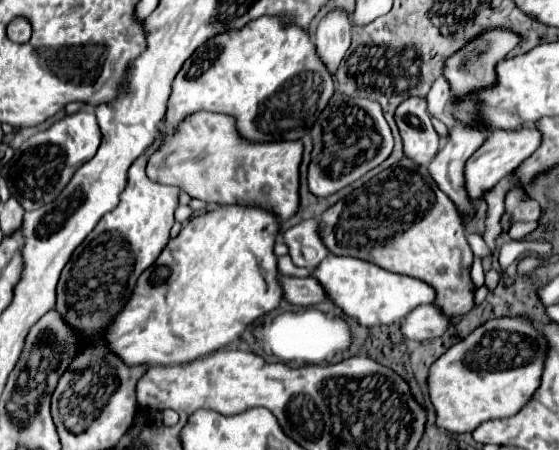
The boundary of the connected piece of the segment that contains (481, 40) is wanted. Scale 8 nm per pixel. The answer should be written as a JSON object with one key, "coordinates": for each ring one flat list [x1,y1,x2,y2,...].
{"coordinates":[[490,28,490,30,482,32,482,34,478,34,474,40,470,40,466,46,462,46,456,54,452,54,444,62,444,70,442,70,442,76,450,84,450,102,454,104,454,102,460,102,468,94,492,88,498,82,494,66,498,62,506,60,508,52,512,52,520,44,520,40,522,40,522,36,518,32,514,32,514,30]]}

